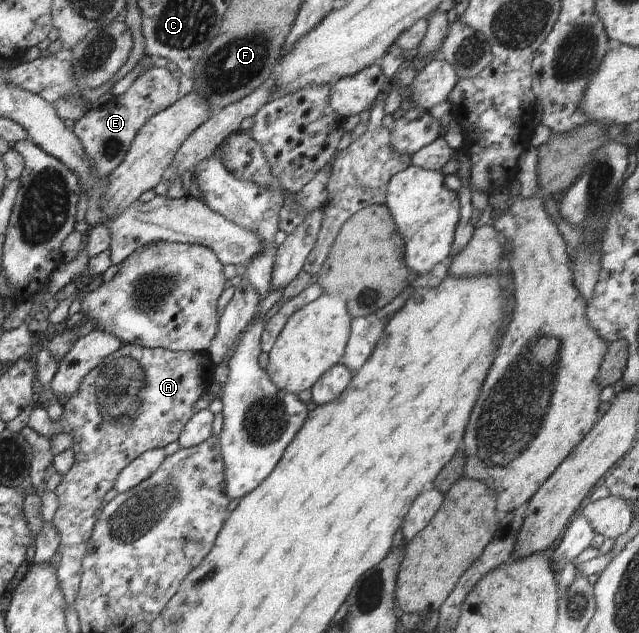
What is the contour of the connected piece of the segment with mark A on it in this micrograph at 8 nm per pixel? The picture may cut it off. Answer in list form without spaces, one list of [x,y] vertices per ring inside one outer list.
[[[124,345],[107,356],[83,378],[75,395],[63,404],[63,415],[59,420],[51,420],[48,410],[38,405],[33,409],[28,428],[35,430],[35,433],[49,440],[58,434],[73,434],[70,450],[74,453],[74,464],[71,470],[62,476],[61,483],[54,491],[58,499],[58,508],[52,521],[60,537],[58,552],[61,560],[56,568],[56,576],[66,609],[75,603],[81,581],[82,559],[96,524],[97,510],[101,508],[107,492],[114,488],[116,476],[145,452],[163,449],[179,439],[187,422],[195,415],[196,402],[209,394],[209,388],[214,383],[215,370],[216,366],[211,363],[205,351],[175,353],[160,347],[149,349],[138,345]]]

